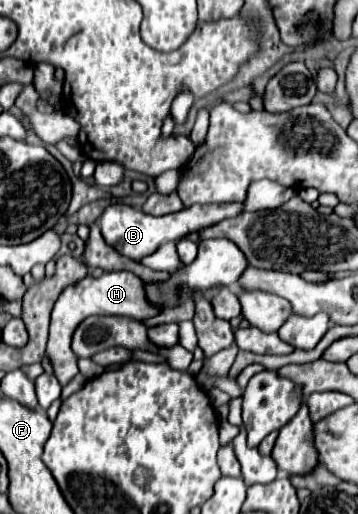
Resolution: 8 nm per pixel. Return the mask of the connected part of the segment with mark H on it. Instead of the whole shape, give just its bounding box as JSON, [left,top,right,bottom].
[46,272,160,386]

